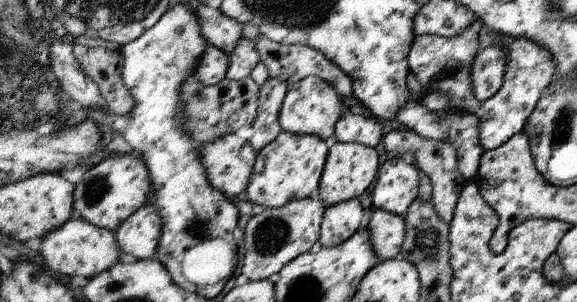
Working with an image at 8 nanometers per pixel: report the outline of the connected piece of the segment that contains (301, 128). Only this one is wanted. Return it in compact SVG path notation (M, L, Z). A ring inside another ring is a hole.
M307 77L291 85L285 102L282 103L279 124L283 131L298 135L315 135L320 139L334 138L337 122L342 118L341 110L348 101L343 99L334 85L319 77Z

